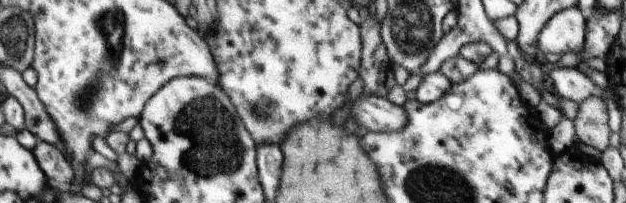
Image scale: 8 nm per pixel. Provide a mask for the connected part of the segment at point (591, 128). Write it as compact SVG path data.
M591 96L578 104L576 118L572 121L574 135L581 143L590 145L602 152L610 140L610 131L607 126L607 112L603 100Z

